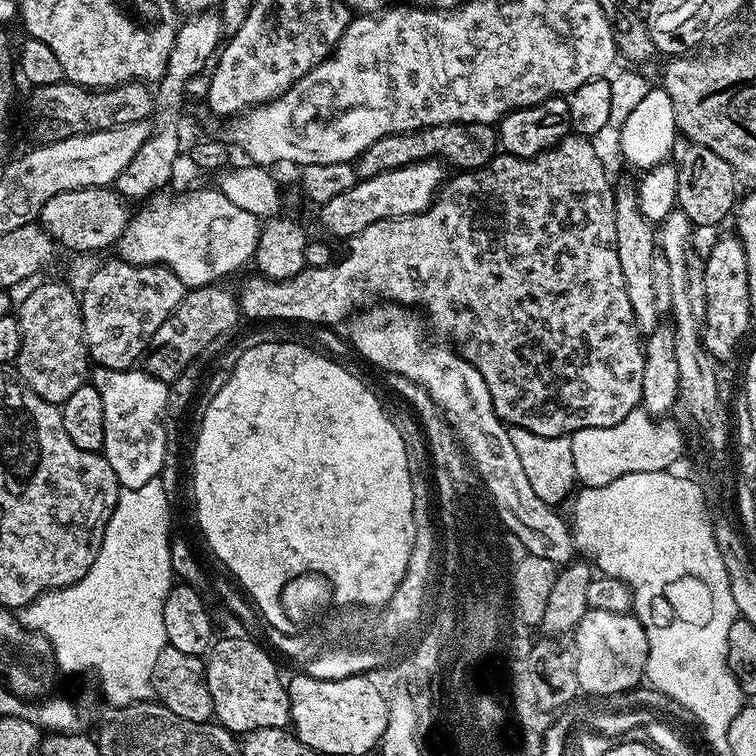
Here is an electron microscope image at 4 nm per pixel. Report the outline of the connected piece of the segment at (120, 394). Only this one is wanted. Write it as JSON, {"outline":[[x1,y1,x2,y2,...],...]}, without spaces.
{"outline":[[99,366,90,372,90,382,102,394,104,447,102,455,118,478,121,489,146,486,159,477,164,456,170,450,168,435,168,384,139,367,110,370]]}

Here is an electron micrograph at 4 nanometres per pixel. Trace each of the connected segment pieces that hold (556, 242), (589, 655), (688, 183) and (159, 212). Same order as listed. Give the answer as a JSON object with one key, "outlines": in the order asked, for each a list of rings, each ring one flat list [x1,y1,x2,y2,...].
{"outlines":[[[569,134,563,140,559,140,557,144,550,150,546,150,537,156,530,156,521,158,518,156,509,156,507,154,497,154,492,157,490,163,484,165,483,168,475,170,464,170,456,177,449,179,447,183,441,187,440,191,436,193,435,200,425,212,420,212,416,216,399,216,396,220,383,220,382,222,374,222,370,226,366,226,366,230,362,230,358,235,351,237,350,244,352,244,352,253,349,254,345,260,337,259,335,262,328,264,324,268,305,267,293,276,291,280,268,280,265,276,259,274,252,274,252,277,245,282,241,288,238,288,238,299,240,301,240,315,252,320,305,320,308,324,313,326,335,326,334,324,347,321,361,307,360,304,367,296,377,296,377,301,391,302,401,306,417,306,421,304,424,307,423,315,426,317,427,323,433,329,437,328,444,336,449,336,451,343,455,345,461,356,465,360,469,360,475,368,480,371,482,378,486,382,486,390,490,390,490,398,494,402,494,410,499,414,501,420,511,427,521,427,522,430,532,431,536,435,544,436,567,436,570,437,573,432,582,430,586,427,610,427,618,422,622,422,626,418,626,414,635,408,641,407,642,404,642,382,644,381,644,350,642,347,642,333,636,326,636,319,634,318,634,310,630,306,630,298,626,298,626,282,622,278,622,266,618,266,618,250,616,249,616,231,614,230,614,202,616,201,616,194,614,191,613,181,608,181,608,172,604,169,604,164,600,161,600,156,596,153,596,148,591,139,586,136,578,136]],[[589,608,582,622,578,622,574,639,574,673,576,672,576,684,581,688,581,693,599,698,619,692,631,692,639,685,636,684,639,680,645,679,648,639,646,630,635,615,609,614,607,610]],[[689,143,688,148,681,147,674,163,678,170,678,190,676,191,676,203,679,211,690,218,690,222,697,229,712,228,715,224,720,224,724,219,733,215,738,204,738,185,736,175,730,166,730,162,718,158,714,150,706,150,706,146,698,146]],[[215,187,196,188,173,200,156,194,144,206,137,216,135,213,131,217,128,228,120,236,118,256,121,260,131,264,161,264,178,274,185,289,191,290,223,281,223,276,238,271,255,257,261,221,234,206,234,202]]]}

